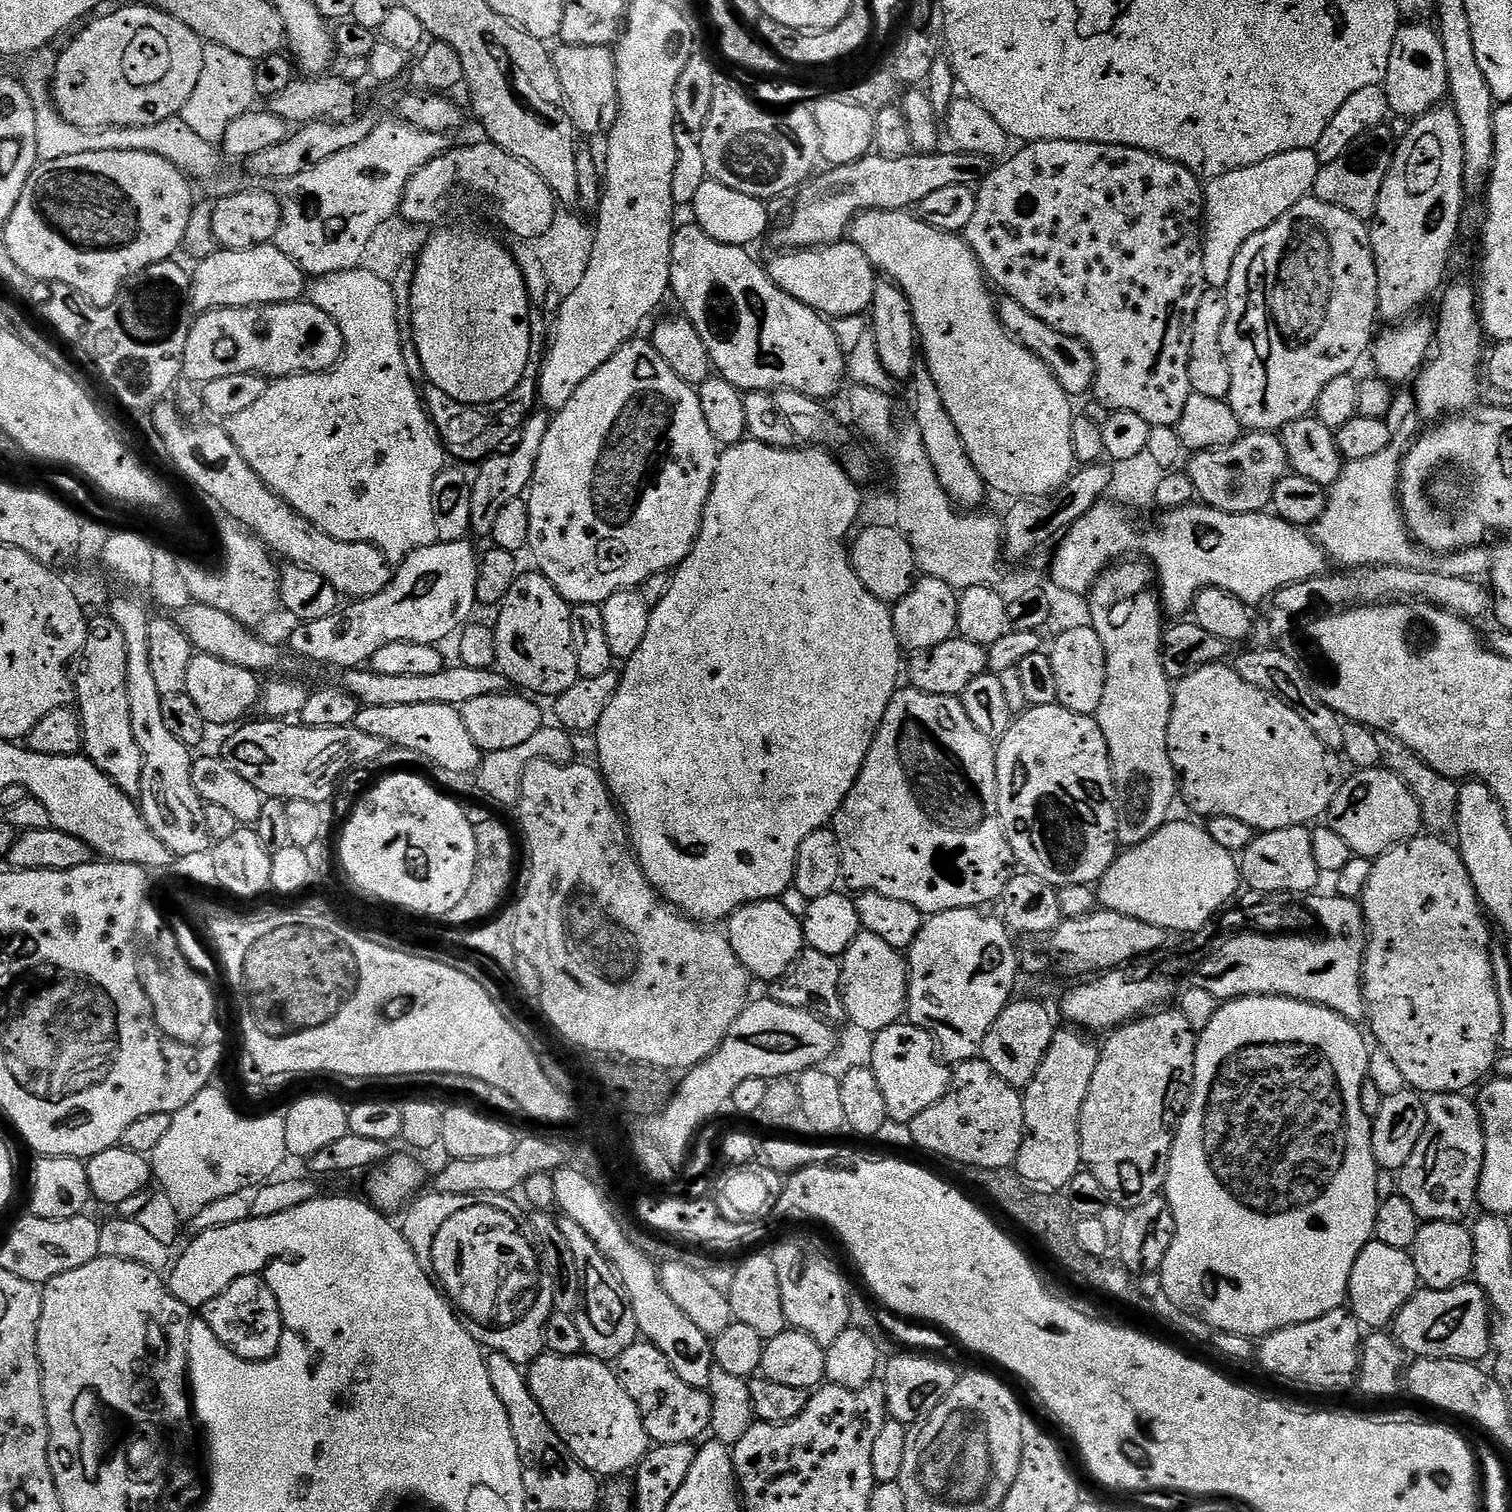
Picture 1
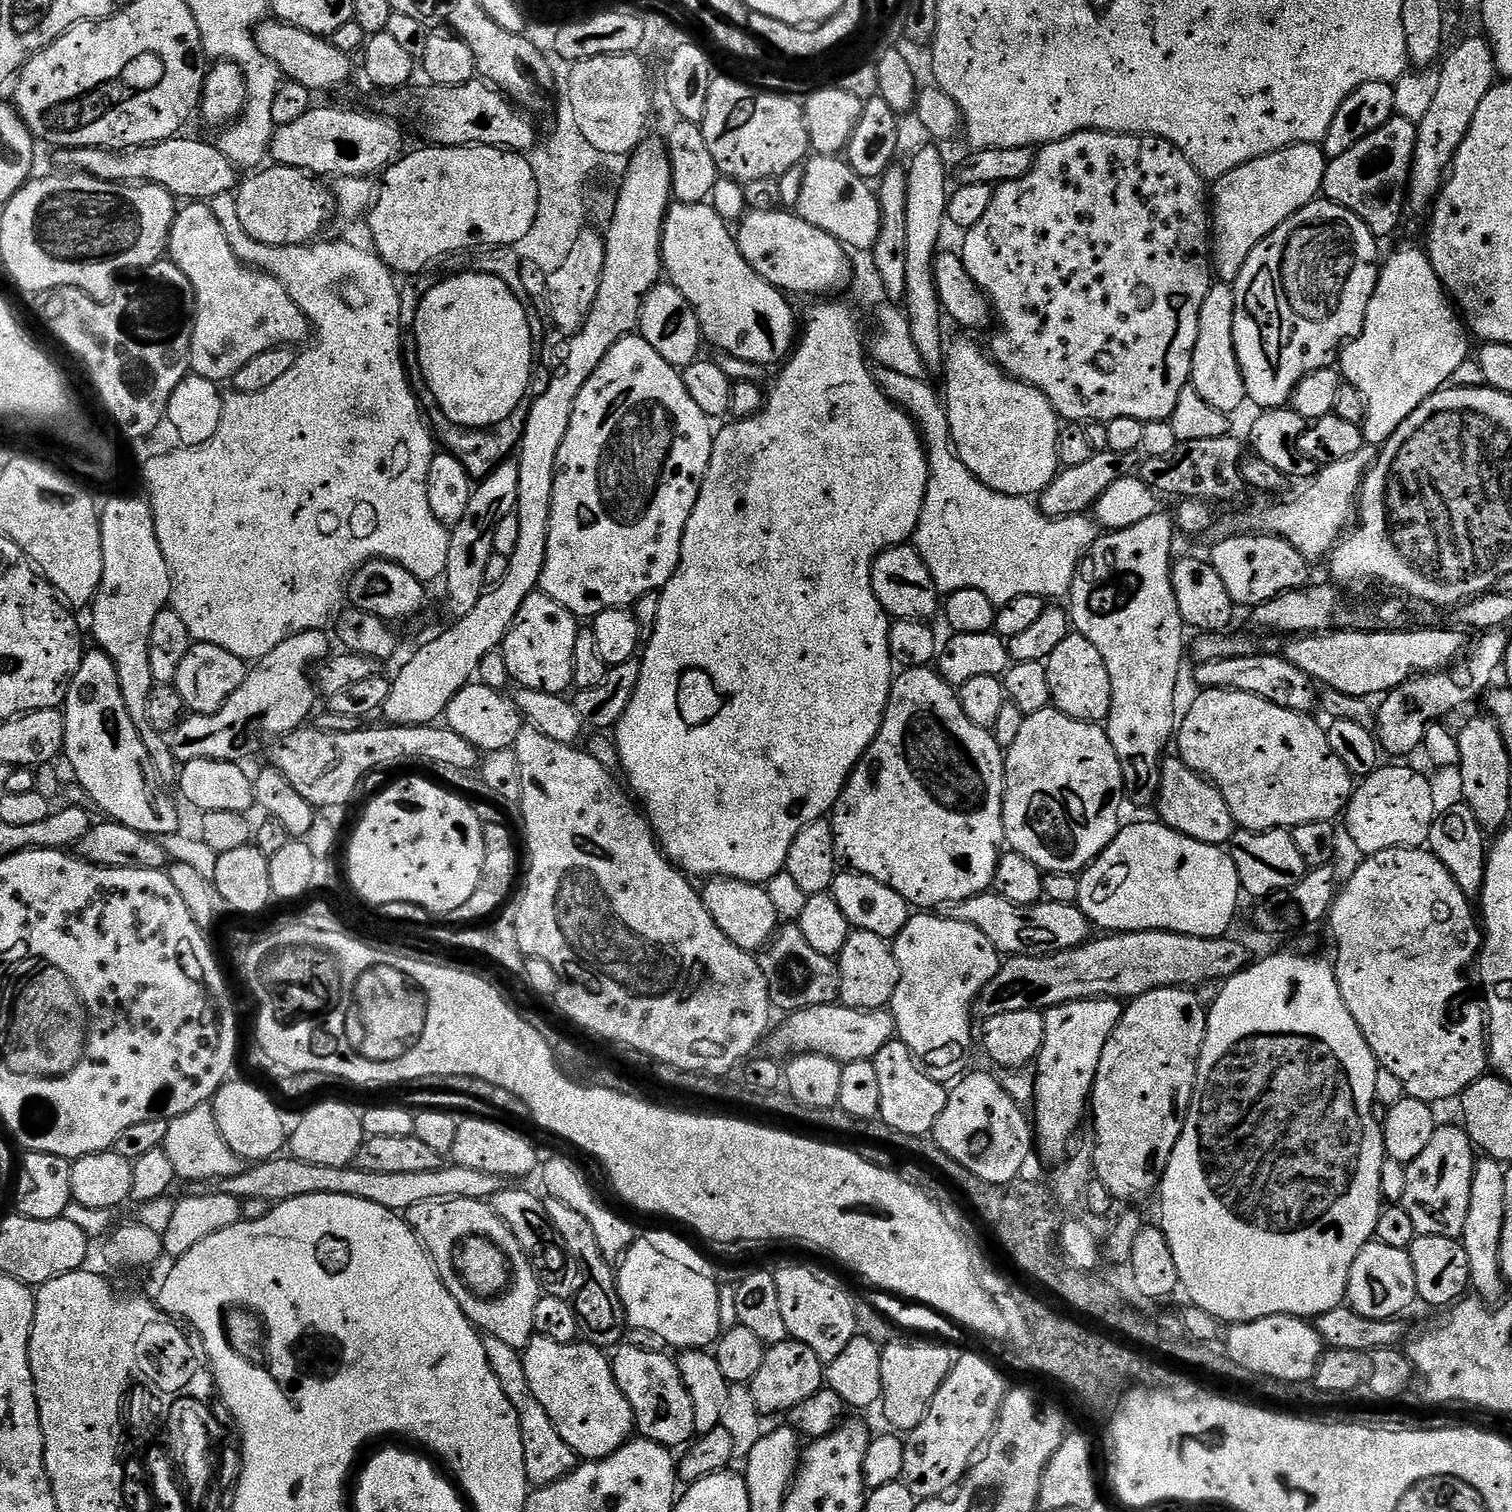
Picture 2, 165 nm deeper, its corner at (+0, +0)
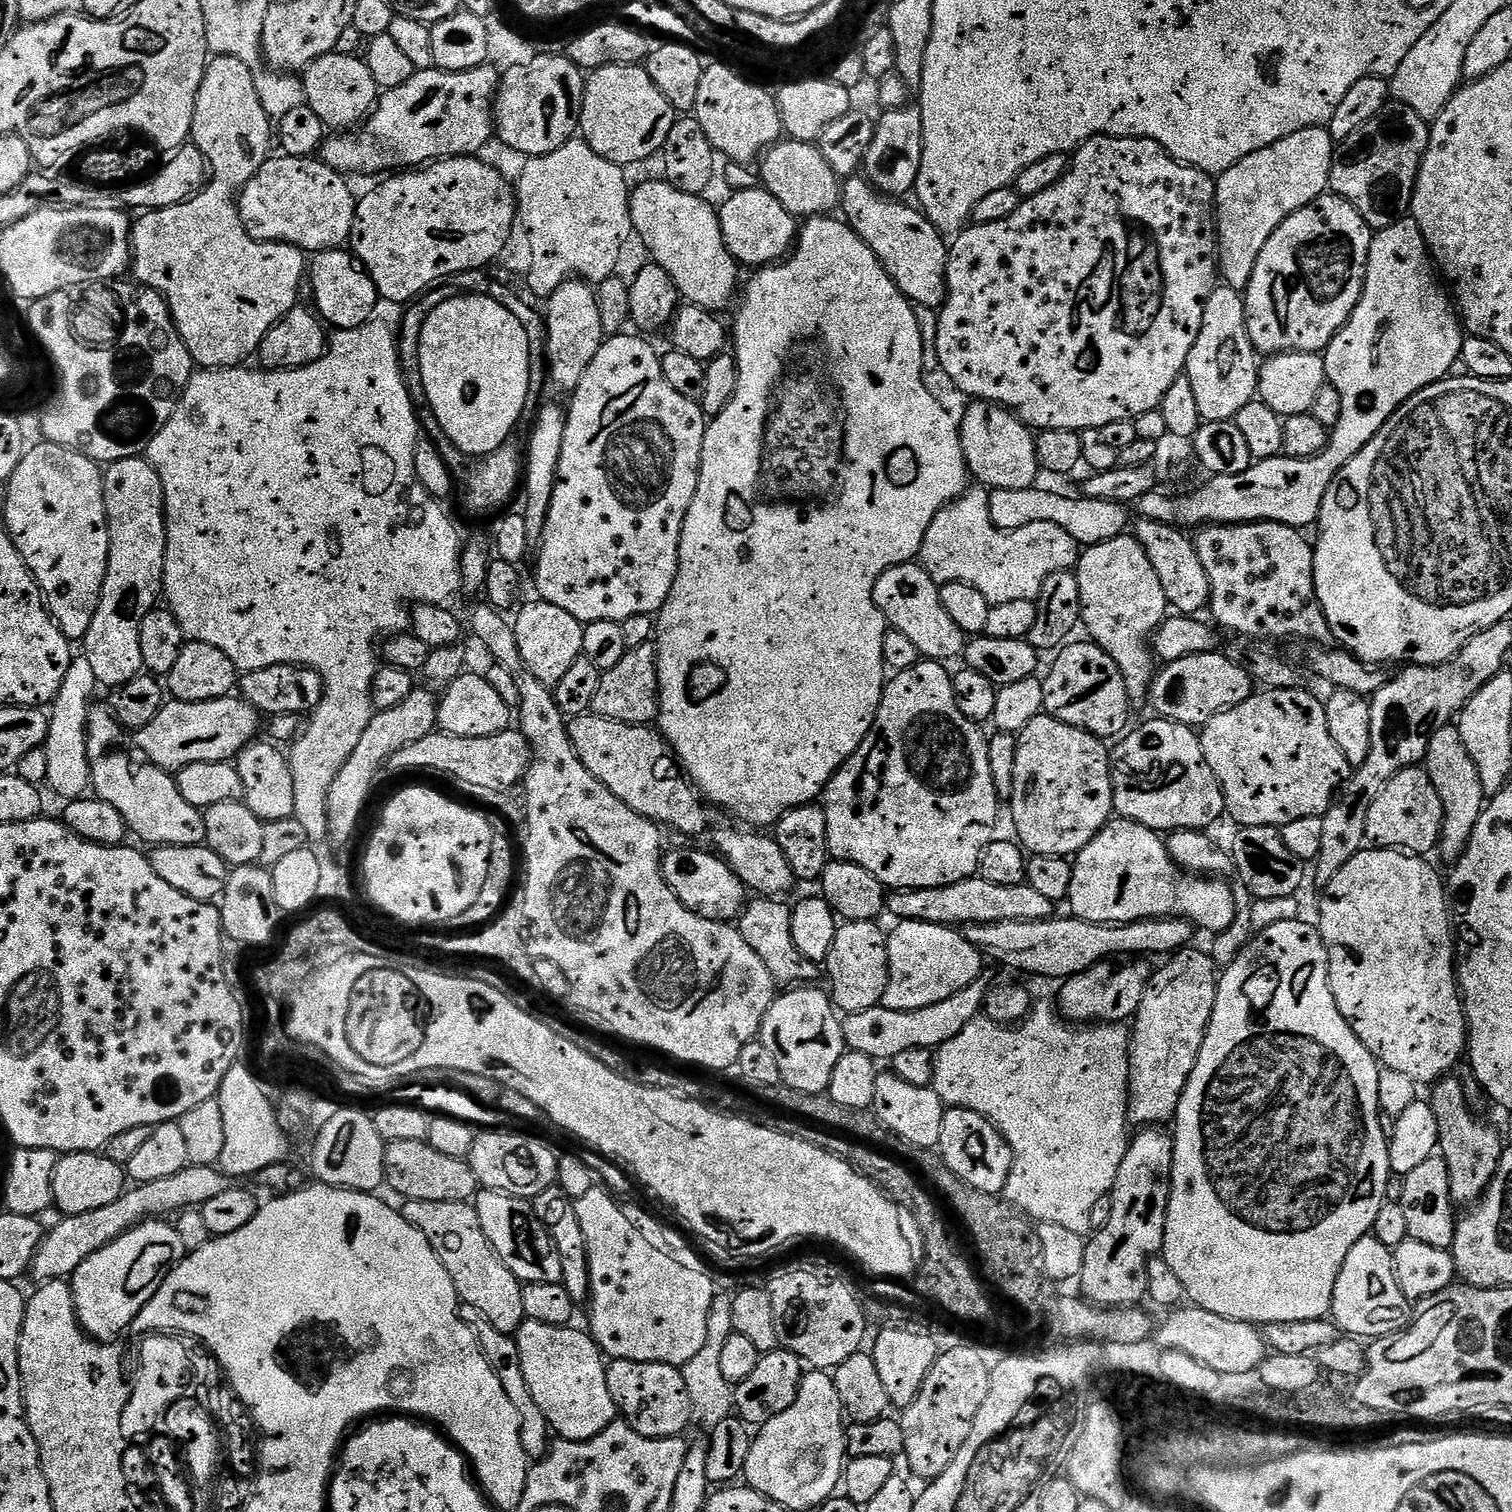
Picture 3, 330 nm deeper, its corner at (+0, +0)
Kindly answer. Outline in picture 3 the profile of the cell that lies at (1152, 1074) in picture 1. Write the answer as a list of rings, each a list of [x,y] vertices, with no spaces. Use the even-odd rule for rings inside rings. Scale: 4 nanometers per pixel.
[[[1195,946],[1171,953],[1164,965],[1153,971],[1146,986],[1142,1006],[1138,1006],[1130,1024],[1128,1045],[1128,1118],[1136,1126],[1164,1126],[1175,1117],[1184,1098],[1186,1082],[1192,1079],[1194,1066],[1200,1063],[1202,1042],[1208,1039],[1208,1027],[1216,1014],[1216,986],[1218,969],[1207,951],[1199,952]]]

